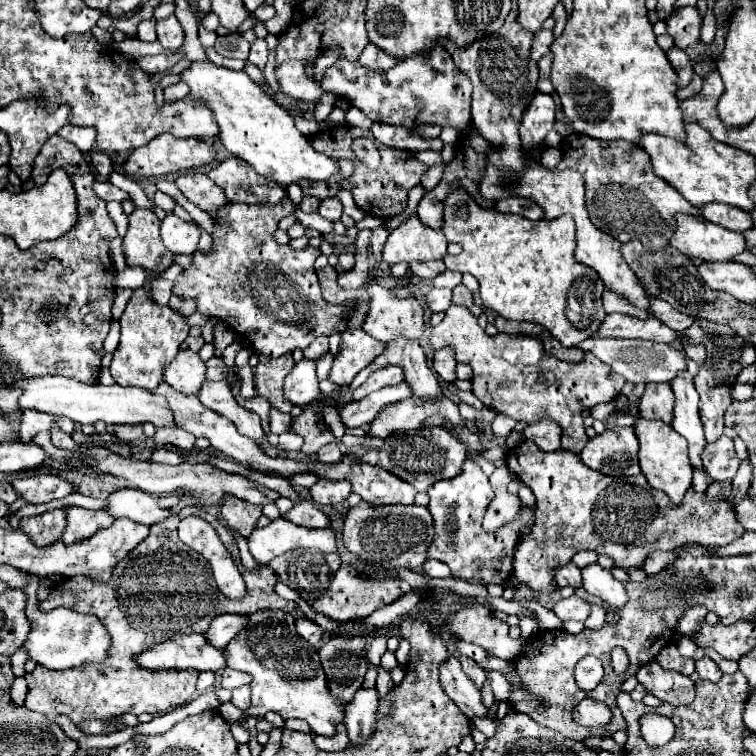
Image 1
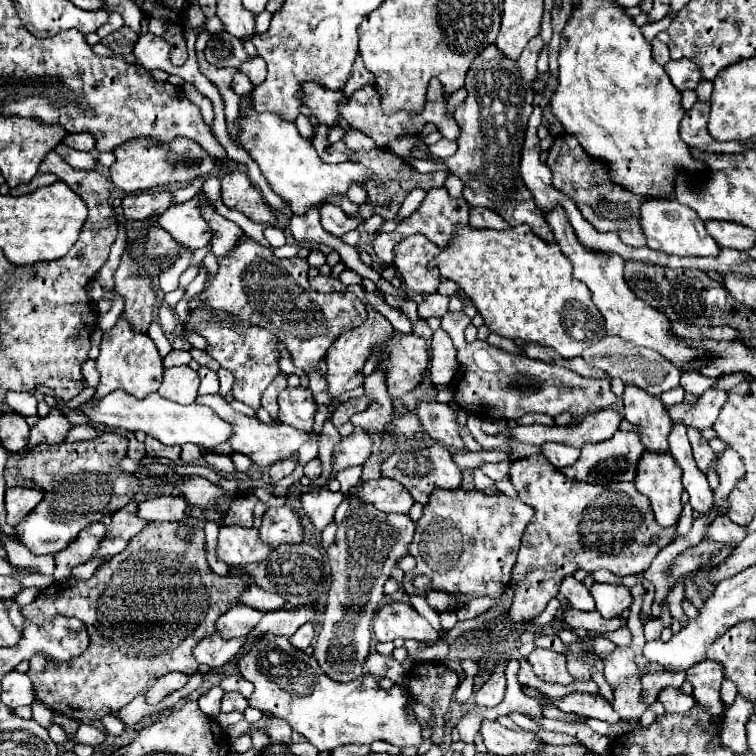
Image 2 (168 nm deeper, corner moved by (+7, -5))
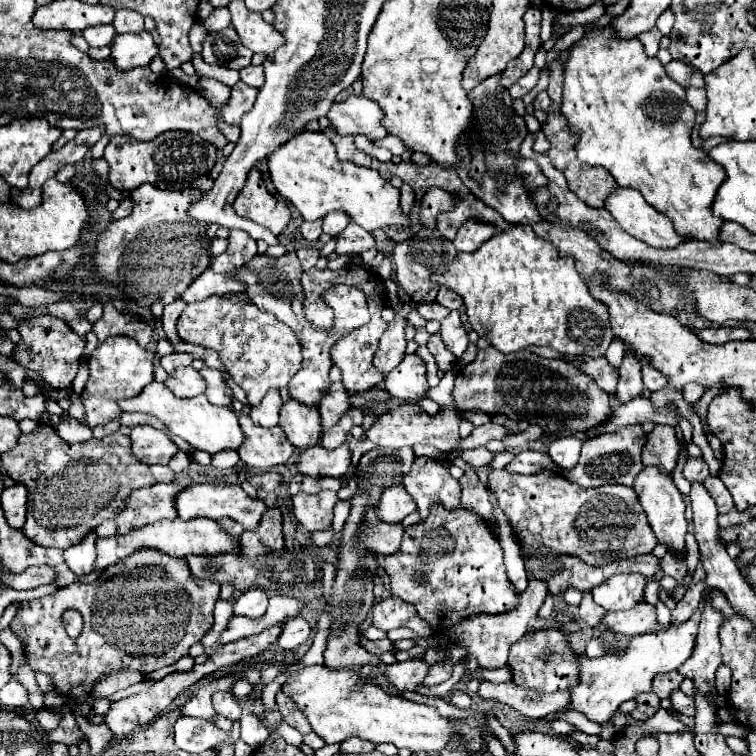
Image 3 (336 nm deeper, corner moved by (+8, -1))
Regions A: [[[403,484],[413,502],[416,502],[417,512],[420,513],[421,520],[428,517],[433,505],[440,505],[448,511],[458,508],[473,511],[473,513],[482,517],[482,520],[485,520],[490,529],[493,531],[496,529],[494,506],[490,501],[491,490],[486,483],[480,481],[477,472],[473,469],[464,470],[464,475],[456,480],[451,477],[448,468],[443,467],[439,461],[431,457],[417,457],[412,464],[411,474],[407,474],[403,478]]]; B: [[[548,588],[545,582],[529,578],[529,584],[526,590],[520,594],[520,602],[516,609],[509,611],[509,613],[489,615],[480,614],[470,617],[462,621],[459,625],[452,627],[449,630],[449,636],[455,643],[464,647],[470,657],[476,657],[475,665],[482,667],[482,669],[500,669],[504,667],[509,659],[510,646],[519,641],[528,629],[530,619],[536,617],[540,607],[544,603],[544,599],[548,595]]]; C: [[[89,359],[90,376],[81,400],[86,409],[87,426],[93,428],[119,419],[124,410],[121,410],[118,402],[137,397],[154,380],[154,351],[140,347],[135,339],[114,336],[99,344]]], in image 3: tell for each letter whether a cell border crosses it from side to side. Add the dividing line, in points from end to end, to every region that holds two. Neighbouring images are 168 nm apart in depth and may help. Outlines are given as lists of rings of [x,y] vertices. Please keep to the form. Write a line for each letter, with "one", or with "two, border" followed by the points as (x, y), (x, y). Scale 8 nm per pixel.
A: two, border (458, 480), (460, 485), (460, 507)
B: one
C: one

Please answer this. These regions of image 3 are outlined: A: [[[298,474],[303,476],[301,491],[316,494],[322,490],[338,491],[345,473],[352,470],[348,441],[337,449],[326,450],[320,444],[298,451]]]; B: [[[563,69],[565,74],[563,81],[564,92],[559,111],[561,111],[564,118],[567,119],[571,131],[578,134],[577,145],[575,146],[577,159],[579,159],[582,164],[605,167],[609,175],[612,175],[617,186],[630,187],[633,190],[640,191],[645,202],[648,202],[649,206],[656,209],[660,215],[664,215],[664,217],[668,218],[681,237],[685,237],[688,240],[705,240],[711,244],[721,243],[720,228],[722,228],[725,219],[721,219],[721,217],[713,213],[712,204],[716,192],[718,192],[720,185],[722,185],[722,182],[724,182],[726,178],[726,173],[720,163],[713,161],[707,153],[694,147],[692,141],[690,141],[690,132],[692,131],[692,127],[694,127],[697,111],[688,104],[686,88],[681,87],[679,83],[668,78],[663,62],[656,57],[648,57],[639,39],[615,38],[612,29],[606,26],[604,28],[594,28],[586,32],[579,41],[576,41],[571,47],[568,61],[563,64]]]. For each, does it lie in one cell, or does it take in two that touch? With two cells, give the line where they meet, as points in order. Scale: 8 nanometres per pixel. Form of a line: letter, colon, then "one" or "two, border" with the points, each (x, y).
A: two, border (303, 476), (335, 476), (341, 479)
B: one

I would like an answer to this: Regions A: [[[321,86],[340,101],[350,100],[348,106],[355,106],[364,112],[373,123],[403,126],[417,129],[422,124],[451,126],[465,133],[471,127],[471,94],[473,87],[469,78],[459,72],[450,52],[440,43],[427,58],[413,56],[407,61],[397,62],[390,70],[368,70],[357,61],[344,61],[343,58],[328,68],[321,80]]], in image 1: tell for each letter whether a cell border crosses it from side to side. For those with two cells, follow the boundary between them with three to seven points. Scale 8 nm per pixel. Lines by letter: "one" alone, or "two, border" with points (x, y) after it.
A: one

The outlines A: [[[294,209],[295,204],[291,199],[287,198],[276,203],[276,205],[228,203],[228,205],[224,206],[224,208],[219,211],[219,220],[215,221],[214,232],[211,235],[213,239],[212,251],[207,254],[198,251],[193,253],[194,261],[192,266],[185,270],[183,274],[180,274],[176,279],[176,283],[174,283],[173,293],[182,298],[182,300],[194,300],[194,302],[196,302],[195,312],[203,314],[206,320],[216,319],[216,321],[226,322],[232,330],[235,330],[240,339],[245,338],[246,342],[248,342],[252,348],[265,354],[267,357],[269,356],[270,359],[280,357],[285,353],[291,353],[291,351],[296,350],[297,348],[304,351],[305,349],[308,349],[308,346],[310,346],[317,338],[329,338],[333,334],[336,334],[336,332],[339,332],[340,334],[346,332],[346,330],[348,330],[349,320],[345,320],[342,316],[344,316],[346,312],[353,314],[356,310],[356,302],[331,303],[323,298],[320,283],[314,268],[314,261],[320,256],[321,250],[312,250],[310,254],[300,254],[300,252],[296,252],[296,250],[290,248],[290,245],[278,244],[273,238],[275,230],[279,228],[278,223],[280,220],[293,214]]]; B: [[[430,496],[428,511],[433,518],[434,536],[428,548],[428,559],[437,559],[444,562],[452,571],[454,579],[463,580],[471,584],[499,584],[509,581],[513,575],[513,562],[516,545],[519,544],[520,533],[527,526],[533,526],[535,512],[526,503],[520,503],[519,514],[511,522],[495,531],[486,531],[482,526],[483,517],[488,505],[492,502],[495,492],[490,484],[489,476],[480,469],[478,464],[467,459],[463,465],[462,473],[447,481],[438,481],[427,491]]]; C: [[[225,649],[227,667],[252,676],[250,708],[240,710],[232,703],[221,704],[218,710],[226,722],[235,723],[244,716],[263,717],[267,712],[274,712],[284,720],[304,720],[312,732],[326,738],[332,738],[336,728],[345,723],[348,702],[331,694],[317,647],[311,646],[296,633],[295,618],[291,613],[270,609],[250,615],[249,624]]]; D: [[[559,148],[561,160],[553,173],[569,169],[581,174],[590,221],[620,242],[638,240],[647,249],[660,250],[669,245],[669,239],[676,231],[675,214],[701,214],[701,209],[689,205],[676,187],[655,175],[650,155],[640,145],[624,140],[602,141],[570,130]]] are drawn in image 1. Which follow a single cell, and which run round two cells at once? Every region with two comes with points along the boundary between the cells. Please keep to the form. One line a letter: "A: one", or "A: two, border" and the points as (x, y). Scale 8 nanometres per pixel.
A: one
B: one
C: one
D: one

